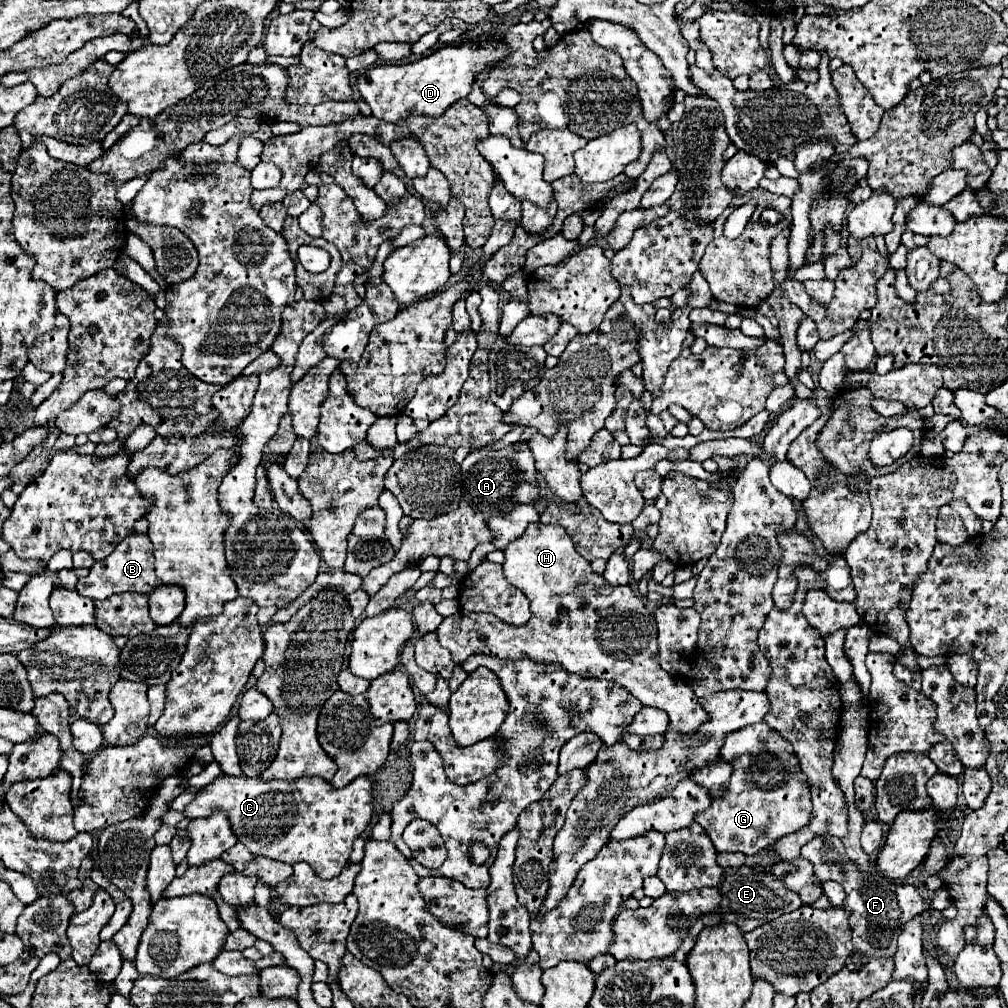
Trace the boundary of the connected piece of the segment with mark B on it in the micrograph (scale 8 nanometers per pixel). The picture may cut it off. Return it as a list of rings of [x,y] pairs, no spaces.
[[[131,533],[129,537],[125,537],[107,559],[97,561],[89,569],[89,575],[77,581],[77,591],[89,599],[107,599],[109,595],[123,591],[149,595],[155,587],[157,587],[157,577],[153,569],[153,545],[147,535],[139,535],[139,533]]]

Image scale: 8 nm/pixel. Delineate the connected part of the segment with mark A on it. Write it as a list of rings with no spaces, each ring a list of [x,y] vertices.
[[[523,443],[519,451],[515,449],[515,445],[509,445],[499,451],[493,451],[489,447],[475,449],[461,463],[461,475],[463,475],[463,501],[459,509],[431,521],[413,521],[413,525],[409,527],[409,535],[405,535],[397,555],[389,563],[373,569],[367,577],[361,579],[361,589],[369,597],[373,597],[389,581],[393,573],[413,567],[415,563],[421,563],[429,555],[437,555],[437,557],[449,555],[453,559],[467,561],[471,557],[471,551],[479,543],[493,541],[491,531],[487,529],[489,517],[505,513],[507,509],[511,509],[513,501],[533,503],[535,499],[539,499],[539,489],[535,485],[537,471],[527,443]]]

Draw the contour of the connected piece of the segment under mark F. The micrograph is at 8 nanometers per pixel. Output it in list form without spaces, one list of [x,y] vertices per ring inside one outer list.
[[[815,837],[811,843],[807,843],[801,849],[801,857],[811,861],[815,867],[815,875],[821,883],[825,881],[837,881],[843,885],[847,897],[843,903],[843,909],[849,913],[849,925],[853,933],[853,951],[851,955],[861,955],[865,961],[861,965],[847,963],[849,969],[859,971],[863,965],[867,965],[869,959],[879,959],[879,957],[893,957],[897,953],[897,937],[903,929],[903,925],[925,911],[923,897],[919,895],[917,887],[909,883],[897,883],[897,881],[887,881],[885,877],[879,877],[879,873],[859,873],[855,869],[855,863],[847,857],[843,843],[839,837]]]

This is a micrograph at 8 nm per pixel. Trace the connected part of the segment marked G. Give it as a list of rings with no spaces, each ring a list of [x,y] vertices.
[[[767,723],[749,725],[725,737],[721,759],[731,763],[733,775],[725,791],[711,799],[709,809],[695,815],[717,851],[755,855],[779,837],[799,831],[811,817],[811,793],[799,771],[799,761],[789,741],[771,731]]]

